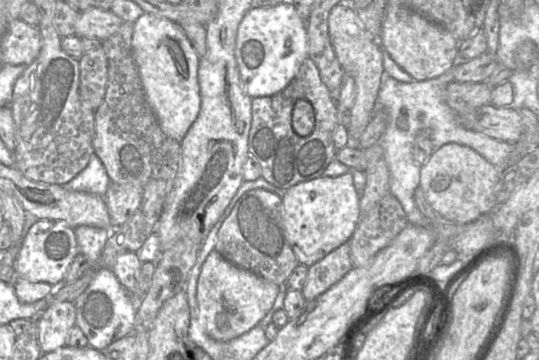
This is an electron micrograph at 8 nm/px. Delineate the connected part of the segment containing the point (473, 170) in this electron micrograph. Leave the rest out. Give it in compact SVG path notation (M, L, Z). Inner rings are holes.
M448 143L435 149L421 166L419 187L439 216L458 225L467 225L497 209L496 187L499 180L500 169L476 151Z

